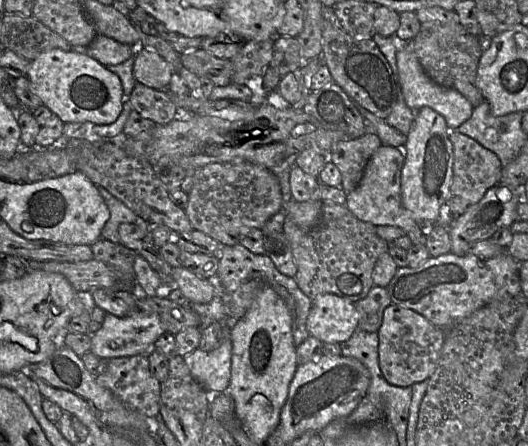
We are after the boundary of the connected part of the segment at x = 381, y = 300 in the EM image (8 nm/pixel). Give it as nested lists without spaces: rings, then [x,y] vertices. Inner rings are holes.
[[[374,285],[367,296],[354,302],[358,312],[358,329],[378,332],[386,307],[392,303],[387,288]]]

